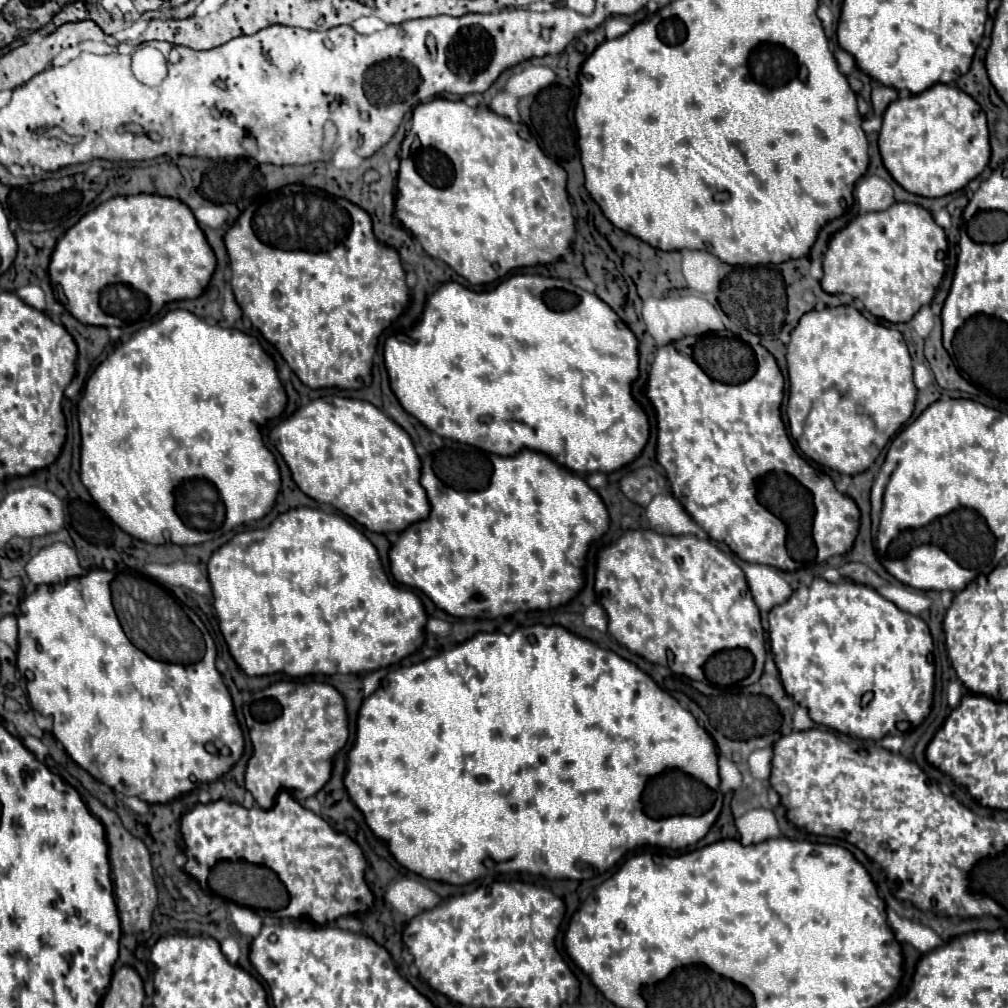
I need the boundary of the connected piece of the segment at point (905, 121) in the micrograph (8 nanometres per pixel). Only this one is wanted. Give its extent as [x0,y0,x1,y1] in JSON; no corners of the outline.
[879,84,991,198]

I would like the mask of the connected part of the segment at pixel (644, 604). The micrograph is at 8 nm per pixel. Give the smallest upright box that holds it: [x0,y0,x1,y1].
[595,530,765,682]

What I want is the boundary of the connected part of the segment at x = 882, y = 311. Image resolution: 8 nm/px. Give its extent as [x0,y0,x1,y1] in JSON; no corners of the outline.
[821,202,945,324]

